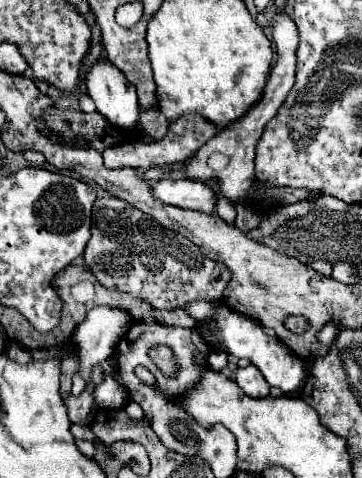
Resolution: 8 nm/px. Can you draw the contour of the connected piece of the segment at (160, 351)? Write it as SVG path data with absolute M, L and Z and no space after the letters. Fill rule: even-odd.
M158 345L158 347L152 347L150 349L150 359L154 361L154 365L164 373L166 377L175 376L178 367L173 360L173 354L170 348L166 345ZM170 362L173 373L170 373Z

